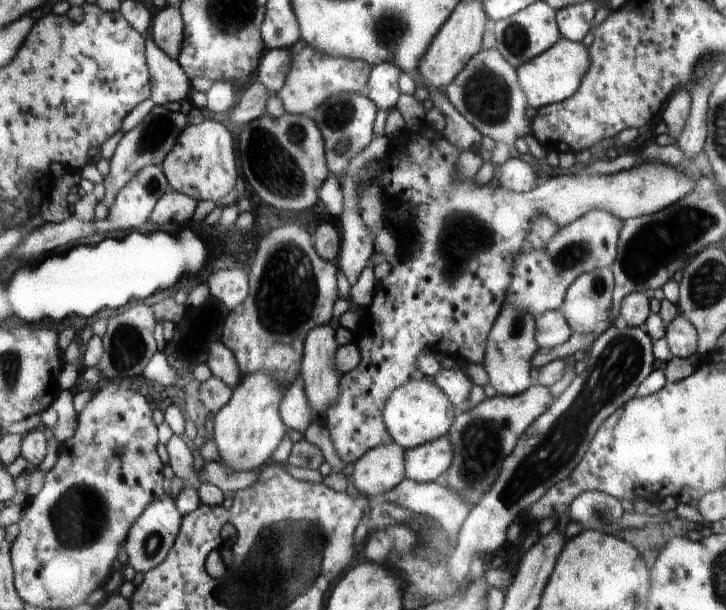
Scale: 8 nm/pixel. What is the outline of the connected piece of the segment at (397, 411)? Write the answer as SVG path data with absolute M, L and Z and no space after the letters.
M431 378L411 380L409 384L397 388L395 394L389 398L387 410L383 412L387 428L391 430L391 436L395 438L395 444L403 446L407 452L449 436L451 428L455 426L457 414L459 412L451 396Z

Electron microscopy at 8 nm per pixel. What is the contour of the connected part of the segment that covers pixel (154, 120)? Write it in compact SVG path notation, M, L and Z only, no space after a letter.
M157 106L143 118L143 122L139 126L135 126L133 130L129 130L123 140L119 142L115 156L111 158L111 172L109 176L103 180L107 194L105 200L107 206L111 208L117 200L117 194L133 180L133 176L137 176L143 168L147 168L149 164L159 164L163 166L165 158L169 156L169 152L175 148L179 136L185 132L185 128L189 126L189 122L193 120L193 114L181 114L175 106Z

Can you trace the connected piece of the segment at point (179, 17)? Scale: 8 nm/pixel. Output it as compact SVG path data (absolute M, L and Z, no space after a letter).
M167 6L167 8L155 10L151 32L159 42L159 46L169 56L173 56L173 60L179 60L185 44L185 20L179 8Z

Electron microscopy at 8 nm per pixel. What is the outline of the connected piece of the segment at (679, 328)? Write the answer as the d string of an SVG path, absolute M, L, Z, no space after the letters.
M681 314L667 324L663 338L667 340L673 358L687 358L697 352L699 344L697 330L695 326L691 326L691 322L687 322L687 318L681 318Z

